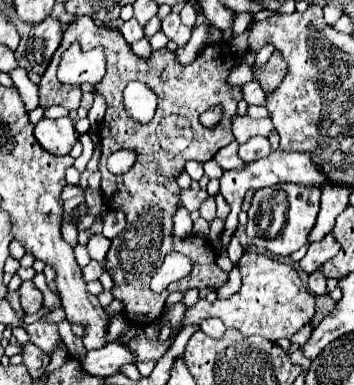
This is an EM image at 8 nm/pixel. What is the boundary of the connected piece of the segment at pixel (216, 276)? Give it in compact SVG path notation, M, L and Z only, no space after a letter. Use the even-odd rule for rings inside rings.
M83 16L67 26L61 48L53 54L49 68L41 76L41 82L39 82L39 106L41 108L59 104L68 111L76 110L76 97L79 96L76 86L61 84L57 80L57 64L63 52L75 42L81 46L83 52L101 46L107 56L107 74L103 82L95 86L97 92L103 94L107 100L107 116L103 118L103 124L99 128L101 150L103 150L101 160L99 160L99 172L103 176L101 194L103 194L103 202L107 208L119 208L125 214L127 226L119 236L111 240L105 268L115 282L111 290L113 296L123 300L125 304L125 318L131 324L137 324L143 328L155 322L163 314L169 290L161 294L153 294L149 288L149 282L169 252L181 252L189 256L189 260L193 262L191 274L179 280L181 292L187 292L189 288L203 290L207 286L221 288L227 282L227 274L217 268L215 250L205 238L191 238L191 236L177 238L173 234L173 214L179 208L179 192L181 192L181 188L177 186L177 176L183 172L185 162L187 160L207 162L217 154L219 148L235 140L231 132L231 118L235 116L235 108L239 100L243 100L241 88L231 86L227 82L231 70L235 68L235 56L231 52L231 46L221 40L221 42L207 44L201 50L201 54L187 66L179 64L175 54L169 52L167 48L153 50L151 56L143 60L131 52L129 44L123 40L123 36L117 30L99 26L87 16ZM131 80L145 82L159 96L157 112L153 120L147 124L133 120L125 112L123 90L127 82ZM213 104L227 104L227 114L223 116L221 124L215 130L207 130L201 126L199 116L203 110L209 110ZM119 148L137 150L137 162L127 174L113 176L107 170L107 158Z

